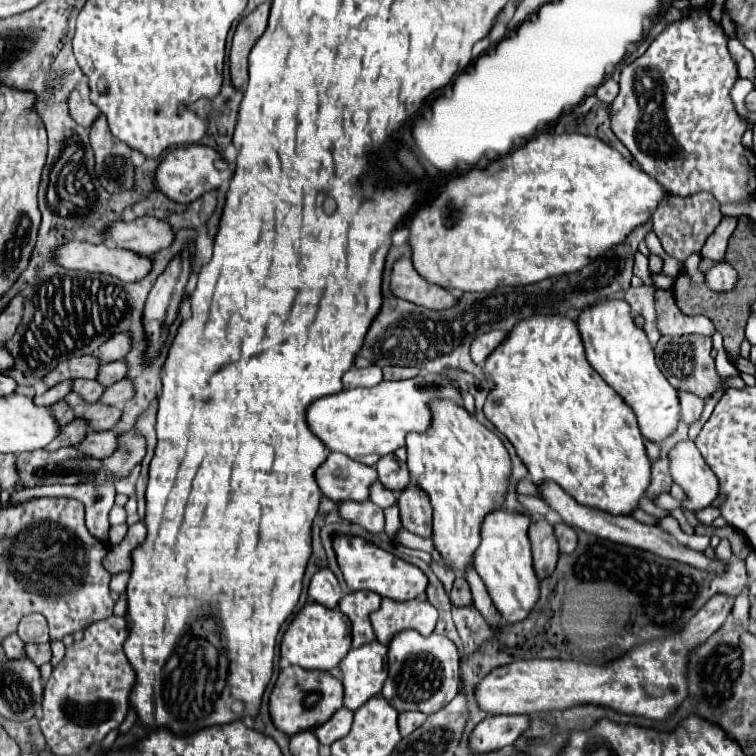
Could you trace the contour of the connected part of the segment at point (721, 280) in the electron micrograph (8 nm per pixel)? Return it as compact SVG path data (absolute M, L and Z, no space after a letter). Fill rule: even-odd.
M725 260L715 262L715 266L711 266L705 272L705 284L713 292L731 292L737 286L737 282L739 282L737 270Z

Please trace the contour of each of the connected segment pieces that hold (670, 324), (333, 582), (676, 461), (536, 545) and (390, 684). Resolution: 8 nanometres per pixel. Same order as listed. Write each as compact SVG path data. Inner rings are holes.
M657 290L657 316L659 316L659 332L667 336L683 336L683 334L701 334L713 336L715 326L707 316L687 316L679 310L675 296L671 290Z
M323 568L319 570L313 578L311 578L311 584L309 584L309 596L325 606L325 608L337 608L339 600L341 600L341 586L335 578L335 574L329 570L329 568Z
M691 440L679 442L669 452L669 470L673 482L687 492L689 500L681 504L687 510L701 510L711 506L711 502L717 498L719 484L715 482L715 474L711 474L711 468L703 462L703 456Z
M537 522L529 526L529 540L531 540L531 552L533 552L533 568L539 580L553 574L557 558L559 558L559 546L557 538L553 534L553 528L547 522Z
M403 630L393 636L387 654L387 680L381 694L397 712L417 710L433 714L455 698L459 682L459 654L449 638L439 634L421 636L417 630Z

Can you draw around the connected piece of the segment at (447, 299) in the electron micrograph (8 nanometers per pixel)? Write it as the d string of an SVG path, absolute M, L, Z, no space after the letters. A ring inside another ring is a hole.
M403 256L393 264L391 270L391 292L399 298L407 298L409 302L415 302L419 306L427 306L433 310L441 310L445 306L455 304L453 292L435 286L421 278L417 270L413 268L411 258Z

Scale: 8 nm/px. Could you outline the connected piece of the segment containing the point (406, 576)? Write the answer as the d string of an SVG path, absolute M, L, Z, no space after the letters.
M349 534L335 536L333 548L335 548L343 578L351 590L369 590L383 598L405 602L405 600L417 598L427 588L427 576L417 566L381 550L379 546L367 542L359 536L349 536Z

